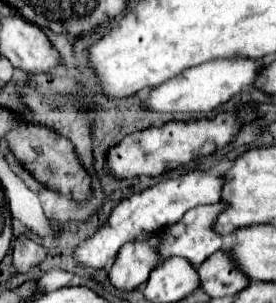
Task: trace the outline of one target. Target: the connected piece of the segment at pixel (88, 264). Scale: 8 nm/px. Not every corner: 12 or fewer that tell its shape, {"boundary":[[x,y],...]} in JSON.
{"boundary":[[221,177],[165,179],[121,201],[77,245],[75,263],[105,269],[125,241],[219,203]]}

